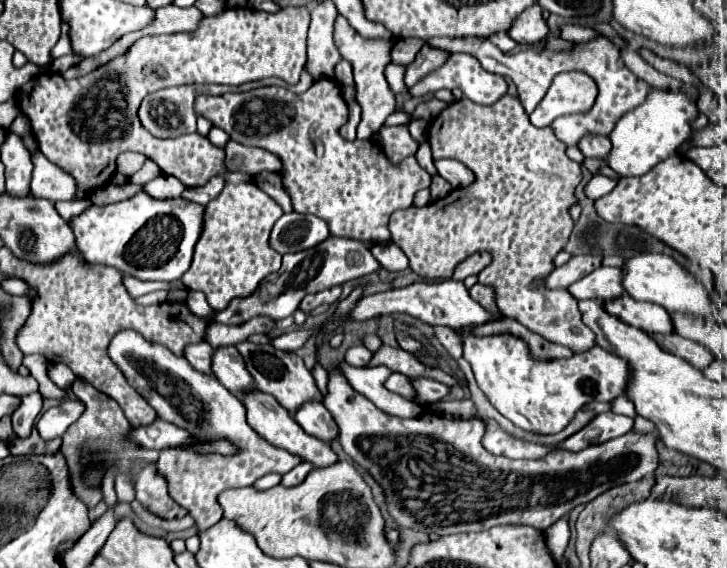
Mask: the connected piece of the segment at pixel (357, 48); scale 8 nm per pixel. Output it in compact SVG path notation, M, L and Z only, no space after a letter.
M338 16L336 20L336 30L334 30L334 42L342 54L344 60L348 60L354 68L354 84L358 90L358 104L362 106L362 120L358 124L358 140L368 140L378 126L384 124L384 120L392 114L392 108L396 108L396 98L394 92L390 90L386 78L384 78L384 68L390 62L390 48L392 44L384 40L364 40L344 16Z

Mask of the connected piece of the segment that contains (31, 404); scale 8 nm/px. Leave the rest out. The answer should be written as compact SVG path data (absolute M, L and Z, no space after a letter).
M32 392L22 398L22 404L12 414L12 428L18 438L28 438L34 428L34 420L42 410L42 396L38 392Z

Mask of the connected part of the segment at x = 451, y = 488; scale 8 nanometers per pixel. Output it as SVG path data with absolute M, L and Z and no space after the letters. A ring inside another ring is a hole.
M334 368L328 372L328 394L322 404L330 410L332 418L340 428L340 444L344 452L362 468L370 472L370 476L382 486L384 500L390 516L400 528L412 528L428 534L460 534L460 532L476 532L488 530L498 524L532 524L534 528L546 530L558 518L566 516L572 508L580 504L588 504L598 494L608 488L636 482L654 472L658 464L658 452L654 448L654 434L636 434L628 432L618 436L616 440L608 440L604 444L596 444L592 448L580 452L568 452L556 448L538 460L512 460L506 456L490 454L484 444L486 426L482 420L456 420L446 418L436 412L426 410L416 418L396 418L378 410L364 394L356 392L344 372ZM446 446L446 452L440 450Z

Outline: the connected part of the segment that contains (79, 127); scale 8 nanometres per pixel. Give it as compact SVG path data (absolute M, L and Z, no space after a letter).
M226 8L220 16L206 16L198 30L188 34L164 34L164 36L146 36L140 38L130 50L111 60L106 66L94 70L88 76L76 78L76 80L64 80L55 73L44 73L30 80L26 86L18 92L18 104L20 110L30 118L32 134L38 140L40 152L70 172L76 182L80 184L80 190L94 192L96 188L108 184L114 174L114 162L120 152L132 150L142 152L154 162L160 164L164 174L168 174L182 180L184 186L204 186L214 174L224 172L224 152L216 148L208 138L200 134L185 134L182 137L154 138L138 120L138 106L146 94L168 88L168 86L180 86L180 84L222 84L239 86L262 80L266 76L282 78L290 85L298 84L300 72L306 64L306 32L310 24L310 10L308 8L284 8L276 14L260 12L254 8Z

